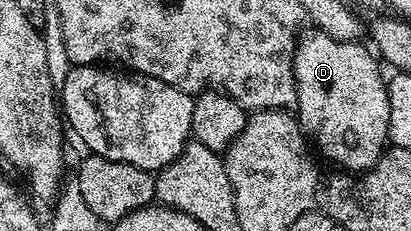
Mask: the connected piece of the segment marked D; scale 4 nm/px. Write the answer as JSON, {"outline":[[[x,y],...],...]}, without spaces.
{"outline":[[[319,31],[311,32],[305,32],[297,40],[294,55],[296,79],[294,109],[298,114],[300,127],[318,153],[320,148],[319,156],[325,162],[333,161],[336,164],[333,166],[352,173],[363,173],[373,169],[389,144],[390,99],[385,74],[380,74],[381,62],[377,60],[373,50],[367,44],[364,46],[364,43],[357,41],[339,41]]]}

